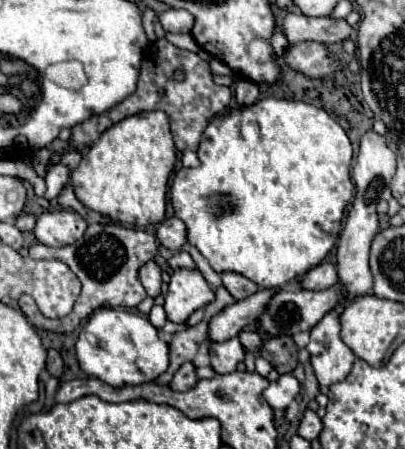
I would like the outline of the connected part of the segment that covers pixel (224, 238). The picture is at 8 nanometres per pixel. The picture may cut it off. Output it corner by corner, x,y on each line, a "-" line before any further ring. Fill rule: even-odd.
264,98
252,106
220,114
206,126
206,130
202,134
200,148
198,148
200,166
198,168
182,168
176,172
176,178
170,188
172,206
174,206
176,216
188,228
188,242
200,250
200,254
210,262
210,266
216,272
238,272
238,274
250,278
252,282
256,282
260,288
282,288
284,284
300,278
310,268
320,264
326,258
326,254
334,248
346,206
354,198
354,184
350,180
352,154
354,154
354,150
352,150
352,144
350,144
344,128
326,110
306,104
306,102
298,102
298,100

